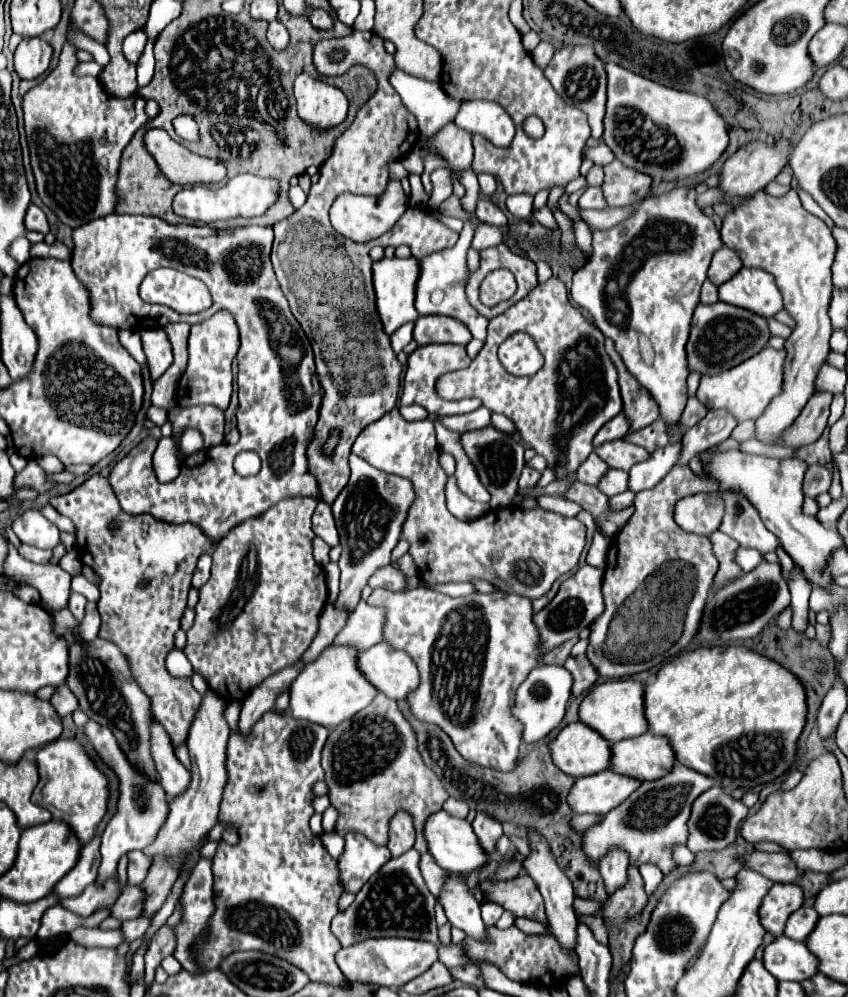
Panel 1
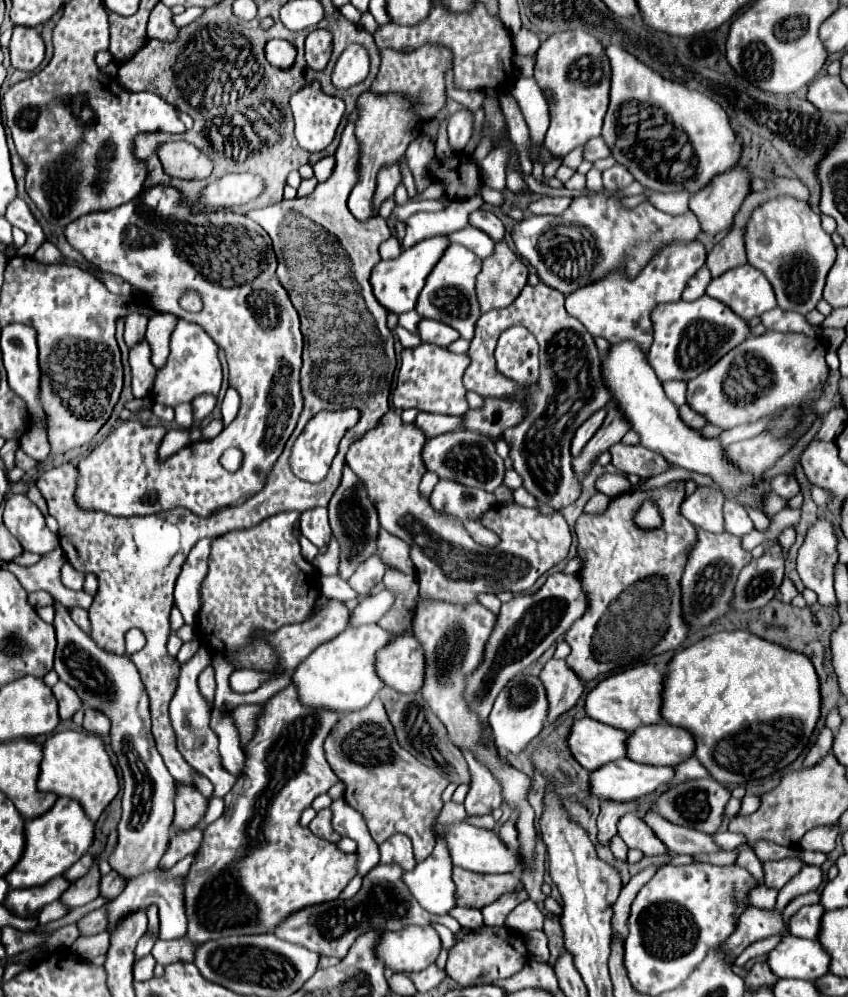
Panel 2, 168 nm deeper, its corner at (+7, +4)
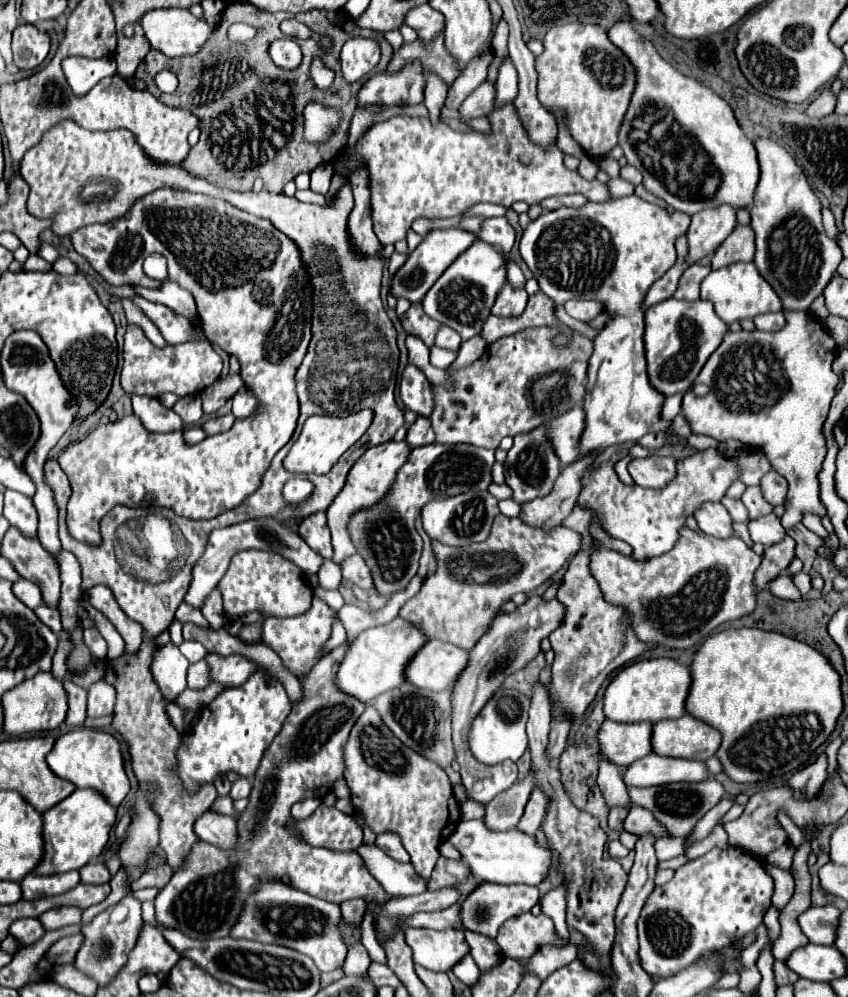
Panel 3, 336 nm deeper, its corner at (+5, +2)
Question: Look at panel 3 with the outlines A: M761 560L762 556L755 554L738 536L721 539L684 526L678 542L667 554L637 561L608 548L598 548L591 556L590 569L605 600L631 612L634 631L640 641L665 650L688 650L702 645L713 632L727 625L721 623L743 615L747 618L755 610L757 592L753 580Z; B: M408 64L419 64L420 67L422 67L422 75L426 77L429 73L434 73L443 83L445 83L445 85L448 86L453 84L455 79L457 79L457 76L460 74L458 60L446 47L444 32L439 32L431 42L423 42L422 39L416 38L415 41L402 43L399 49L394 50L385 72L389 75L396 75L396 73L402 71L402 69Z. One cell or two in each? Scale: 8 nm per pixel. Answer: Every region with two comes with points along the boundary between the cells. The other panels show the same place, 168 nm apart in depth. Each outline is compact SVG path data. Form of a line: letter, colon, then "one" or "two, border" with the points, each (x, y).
A: one
B: one

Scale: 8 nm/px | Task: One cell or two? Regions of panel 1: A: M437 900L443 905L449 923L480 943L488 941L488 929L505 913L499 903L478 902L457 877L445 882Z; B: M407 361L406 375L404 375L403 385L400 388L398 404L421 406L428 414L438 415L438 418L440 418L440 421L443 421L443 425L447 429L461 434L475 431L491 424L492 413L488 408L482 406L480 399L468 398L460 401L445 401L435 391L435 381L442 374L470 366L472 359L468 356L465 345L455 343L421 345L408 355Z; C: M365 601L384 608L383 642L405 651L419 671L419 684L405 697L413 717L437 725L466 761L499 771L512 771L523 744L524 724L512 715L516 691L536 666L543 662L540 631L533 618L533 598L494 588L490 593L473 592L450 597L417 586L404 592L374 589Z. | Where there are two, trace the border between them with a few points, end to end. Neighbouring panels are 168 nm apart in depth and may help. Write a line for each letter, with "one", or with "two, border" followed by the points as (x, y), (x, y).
A: two, border (481, 903), (481, 917), (488, 928)
B: two, border (481, 406), (469, 412), (439, 417)
C: one

